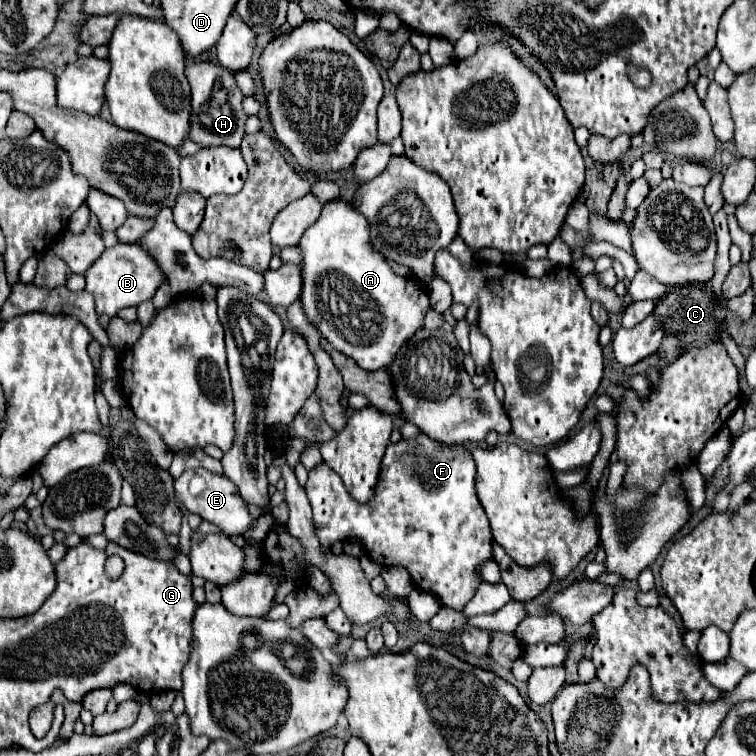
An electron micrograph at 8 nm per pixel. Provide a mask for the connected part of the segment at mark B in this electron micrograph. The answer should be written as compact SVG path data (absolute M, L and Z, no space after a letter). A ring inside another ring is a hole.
M116 244L114 248L106 248L100 258L94 260L94 264L86 270L86 292L94 296L96 302L96 314L98 316L116 316L118 310L128 306L138 306L144 300L152 298L160 282L166 278L150 260L142 248L136 244Z

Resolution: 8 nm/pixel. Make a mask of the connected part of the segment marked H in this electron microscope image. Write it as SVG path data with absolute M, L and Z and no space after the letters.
M190 62L186 66L186 78L190 82L190 130L188 138L202 148L208 146L240 146L244 138L244 120L246 114L242 110L244 94L236 86L232 72L210 62Z

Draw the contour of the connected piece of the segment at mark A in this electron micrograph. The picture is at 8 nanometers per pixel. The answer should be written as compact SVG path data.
M330 200L322 206L322 212L314 226L306 228L304 236L300 238L298 250L302 254L300 304L304 308L306 318L338 352L354 358L360 368L386 368L386 364L394 360L394 352L398 352L398 348L408 340L408 336L422 328L424 312L430 308L426 288L422 288L416 280L402 278L392 272L384 256L372 250L368 220L344 200Z

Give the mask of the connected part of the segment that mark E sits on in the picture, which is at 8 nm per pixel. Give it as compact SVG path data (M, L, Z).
M198 468L198 470L194 470L194 474L190 478L180 476L176 480L176 488L178 488L178 494L180 494L188 512L194 512L194 514L202 516L202 520L220 526L226 534L244 534L244 530L250 528L252 518L248 514L248 508L244 506L244 500L238 492L238 486L228 476Z

